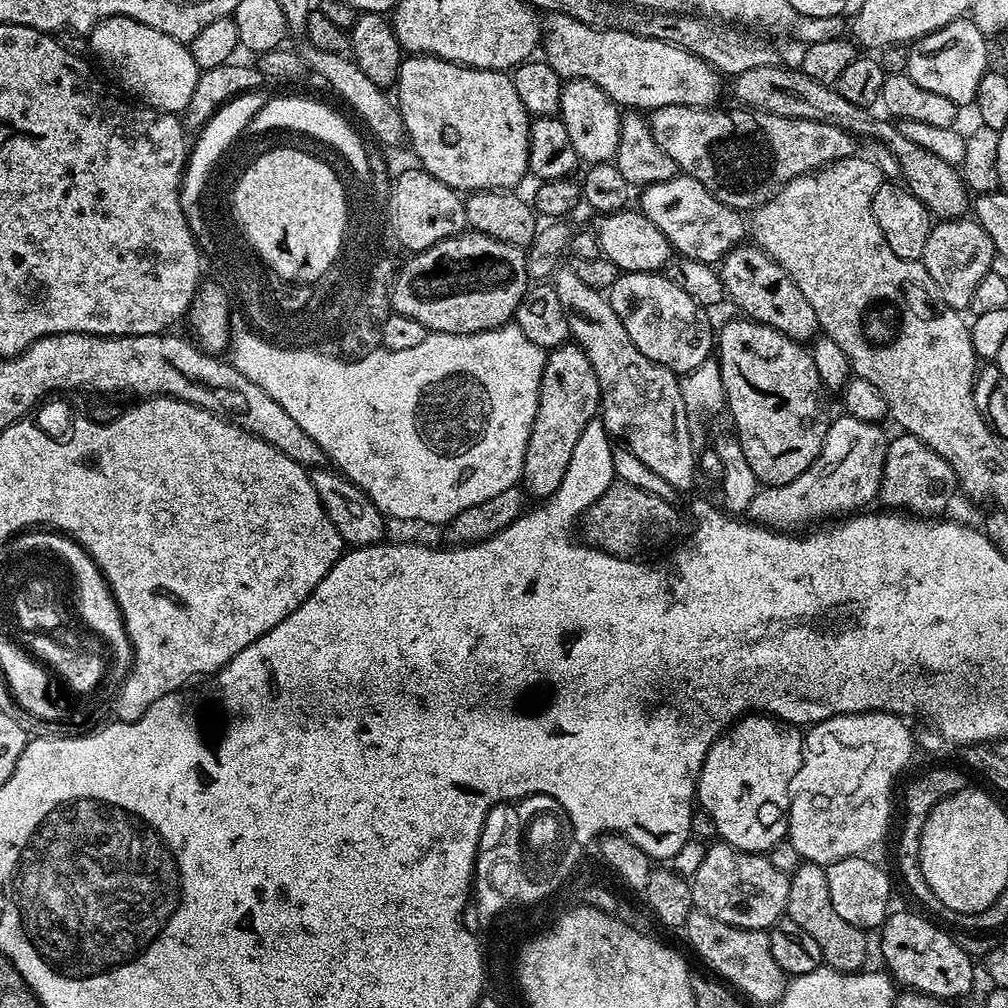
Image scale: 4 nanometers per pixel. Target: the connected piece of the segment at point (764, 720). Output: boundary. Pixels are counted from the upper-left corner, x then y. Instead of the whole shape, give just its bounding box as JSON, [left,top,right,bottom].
[696,714,804,854]

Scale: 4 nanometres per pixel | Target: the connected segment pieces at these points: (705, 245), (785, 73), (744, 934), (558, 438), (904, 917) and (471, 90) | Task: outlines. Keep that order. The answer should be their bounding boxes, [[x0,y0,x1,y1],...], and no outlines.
[[639,174,745,266],[731,63,900,144],[686,910,786,1006],[522,342,602,498],[879,911,972,1001],[394,55,530,194]]

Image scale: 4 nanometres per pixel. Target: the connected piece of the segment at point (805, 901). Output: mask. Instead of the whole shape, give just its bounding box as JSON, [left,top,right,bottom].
[786,862,868,972]

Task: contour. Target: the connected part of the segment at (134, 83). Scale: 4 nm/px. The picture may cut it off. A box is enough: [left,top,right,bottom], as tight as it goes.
[90,16,201,113]

